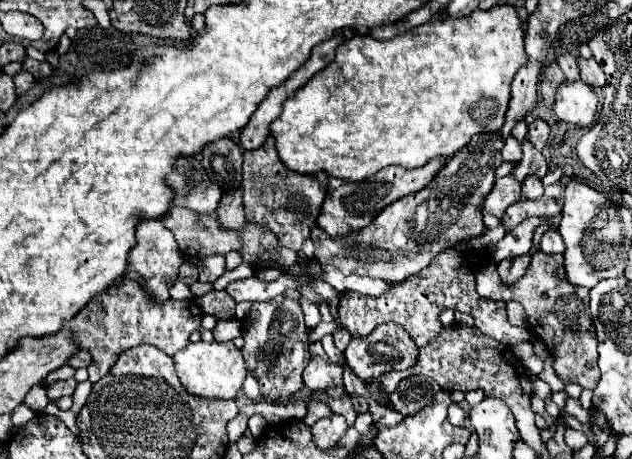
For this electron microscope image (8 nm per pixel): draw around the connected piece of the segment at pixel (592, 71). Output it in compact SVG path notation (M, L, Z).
M579 57L579 69L581 69L581 79L593 89L601 89L605 85L605 73L601 71L599 63L593 57L591 59Z

